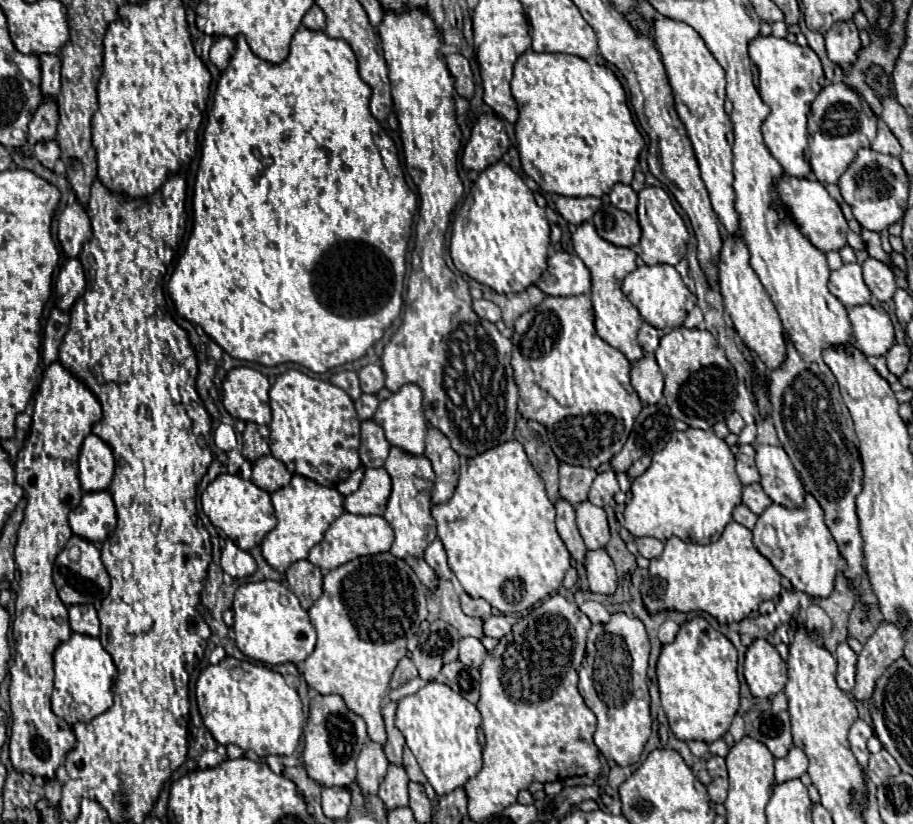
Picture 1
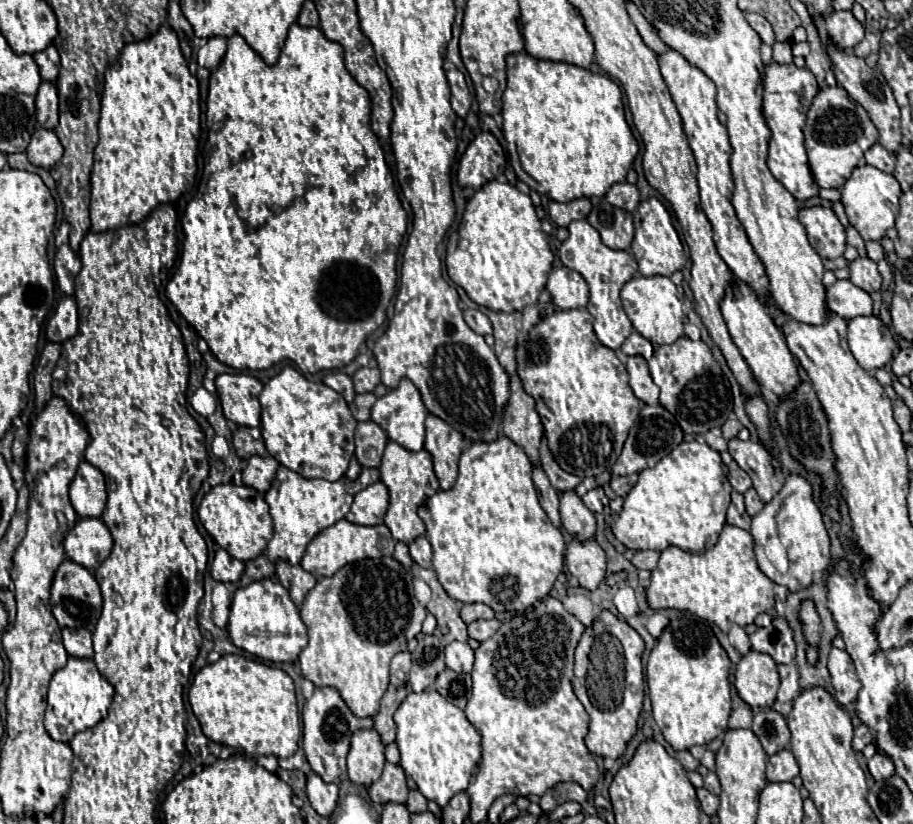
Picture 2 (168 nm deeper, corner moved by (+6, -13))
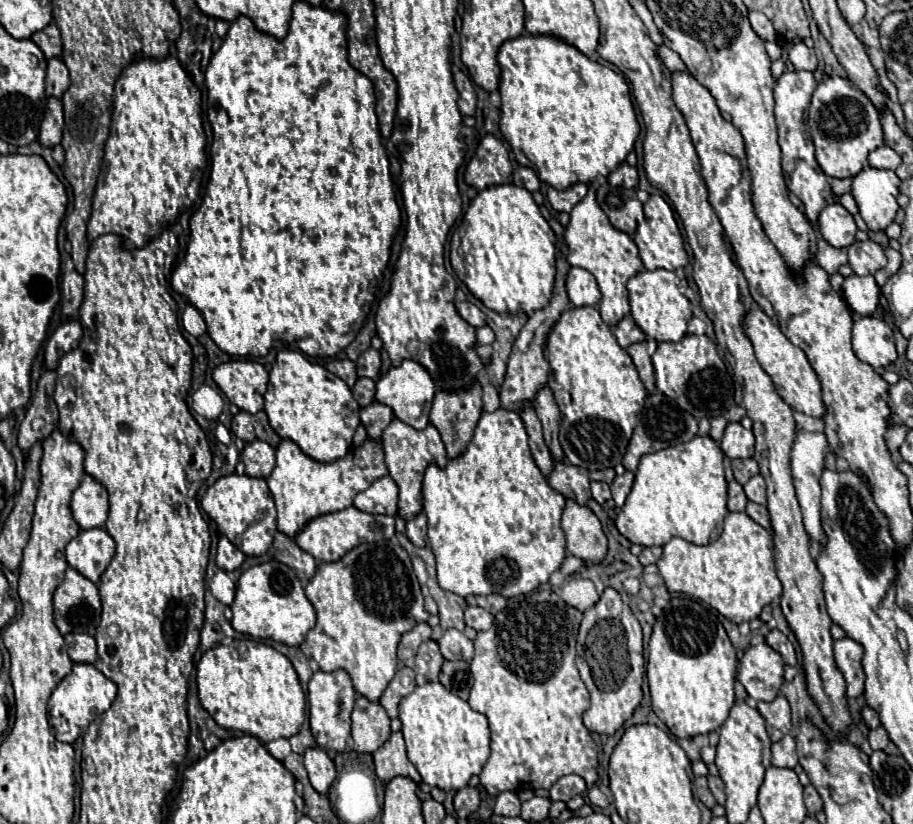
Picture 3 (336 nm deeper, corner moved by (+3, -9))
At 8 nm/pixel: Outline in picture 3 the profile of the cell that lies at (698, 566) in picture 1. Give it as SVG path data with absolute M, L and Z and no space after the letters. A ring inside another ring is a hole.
M729 513L724 519L721 537L711 545L699 547L685 539L679 539L679 537L671 539L667 545L663 545L663 555L657 563L657 567L659 567L659 573L669 591L679 591L679 593L687 593L691 597L699 597L705 603L709 603L711 607L715 607L721 615L725 615L733 623L757 619L761 609L781 595L781 581L777 577L775 561L773 561L771 533L767 529L763 529L759 523L755 523L747 513Z

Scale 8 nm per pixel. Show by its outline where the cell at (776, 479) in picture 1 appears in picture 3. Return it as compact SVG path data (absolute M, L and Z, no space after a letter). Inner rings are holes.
M729 423L725 427L725 433L721 437L719 443L721 451L729 457L729 459L745 459L745 457L753 457L755 451L755 437L751 431L743 429L741 423Z

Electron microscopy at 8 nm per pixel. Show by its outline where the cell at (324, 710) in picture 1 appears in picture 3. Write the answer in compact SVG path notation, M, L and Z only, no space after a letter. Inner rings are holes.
M337 669L331 673L317 671L309 681L309 719L311 731L319 747L327 749L331 755L343 753L347 749L347 737L351 733L351 711L355 701L355 689L347 671Z

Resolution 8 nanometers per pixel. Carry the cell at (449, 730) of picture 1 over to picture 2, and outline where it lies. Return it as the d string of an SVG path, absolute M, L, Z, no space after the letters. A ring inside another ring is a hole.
M438 691L408 693L394 713L394 721L402 769L414 779L418 791L428 801L444 807L452 795L466 791L472 769L480 761L480 737L462 709L448 703Z

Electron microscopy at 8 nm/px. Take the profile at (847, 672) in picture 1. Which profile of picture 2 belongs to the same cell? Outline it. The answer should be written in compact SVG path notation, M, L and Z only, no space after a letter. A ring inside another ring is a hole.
M834 647L828 657L828 671L832 675L832 687L834 687L836 701L840 705L850 705L856 699L858 689L862 687L856 677L856 669L854 669L850 655Z

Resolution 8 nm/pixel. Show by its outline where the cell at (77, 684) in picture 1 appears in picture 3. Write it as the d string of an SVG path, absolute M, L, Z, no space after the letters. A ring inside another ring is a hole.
M75 663L73 671L55 687L55 691L49 697L49 725L55 739L63 743L73 743L95 717L99 717L111 707L115 695L117 685L111 679L107 679L93 665Z

